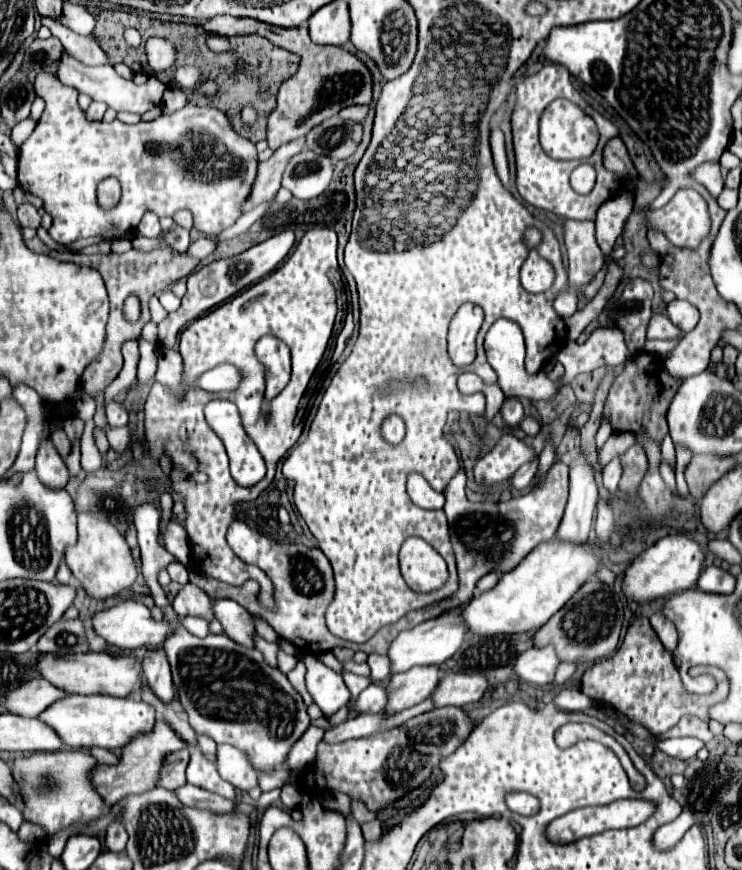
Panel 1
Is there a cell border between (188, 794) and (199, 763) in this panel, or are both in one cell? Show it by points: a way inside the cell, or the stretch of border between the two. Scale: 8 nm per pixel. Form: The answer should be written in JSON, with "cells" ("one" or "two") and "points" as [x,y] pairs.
{"cells":"two","points":[[187,782],[191,783],[192,785],[195,785],[196,787],[201,787],[206,791],[217,793],[222,797],[228,798],[229,800],[237,801]]}

